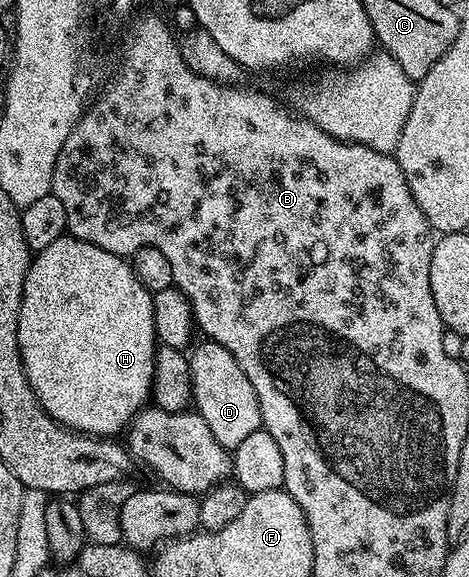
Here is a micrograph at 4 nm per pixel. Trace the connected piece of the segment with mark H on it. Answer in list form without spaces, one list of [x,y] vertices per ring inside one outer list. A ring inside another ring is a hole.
[[[71,235],[59,237],[50,247],[39,250],[31,258],[28,274],[24,280],[24,294],[18,315],[18,351],[22,359],[22,367],[26,371],[26,379],[34,391],[40,405],[59,424],[77,433],[87,433],[93,437],[105,439],[115,438],[123,434],[132,423],[132,418],[149,404],[152,396],[152,380],[154,379],[154,363],[158,342],[154,327],[154,303],[152,292],[138,279],[131,264],[125,258],[114,255],[110,251],[102,251],[102,247],[94,247],[94,243],[86,243]]]

